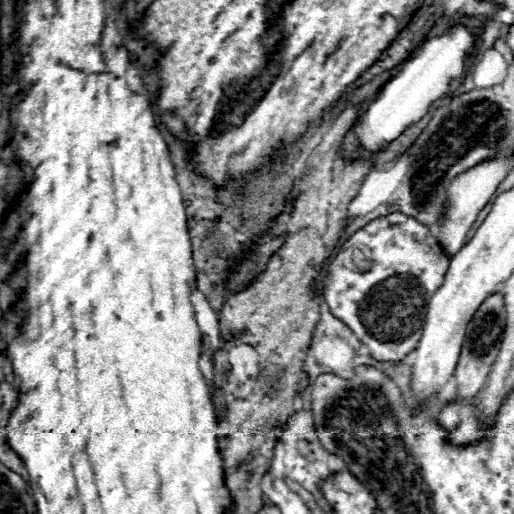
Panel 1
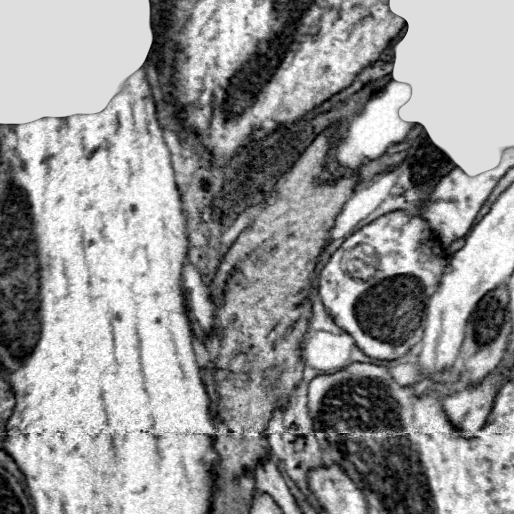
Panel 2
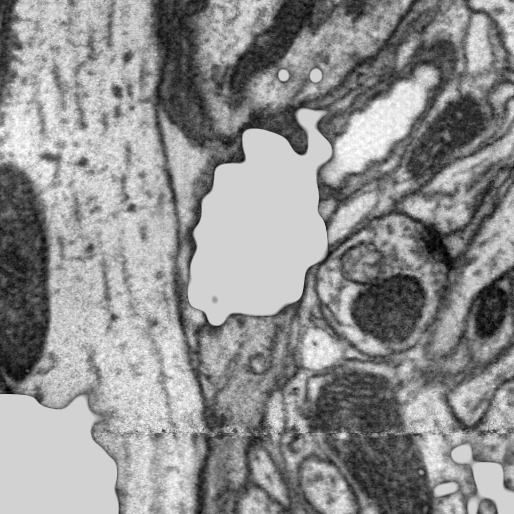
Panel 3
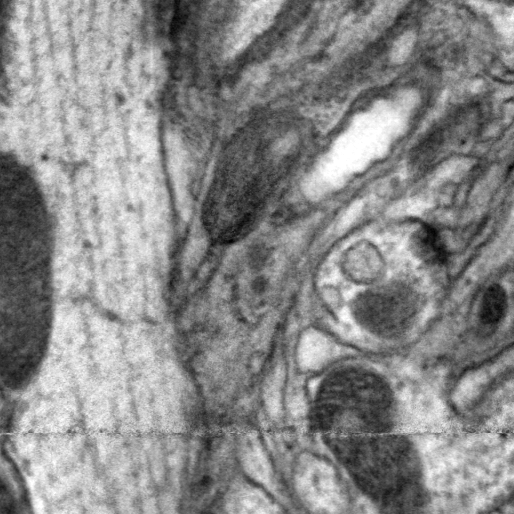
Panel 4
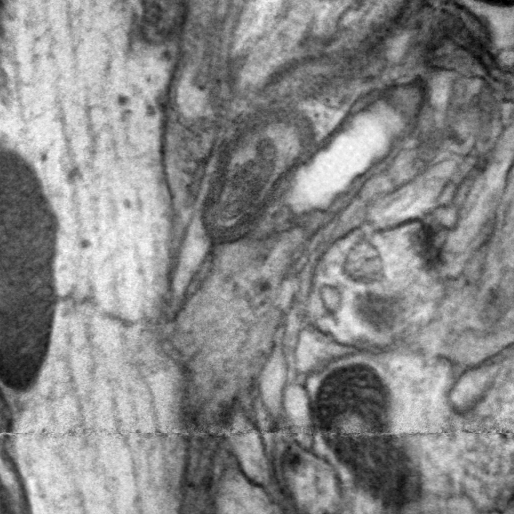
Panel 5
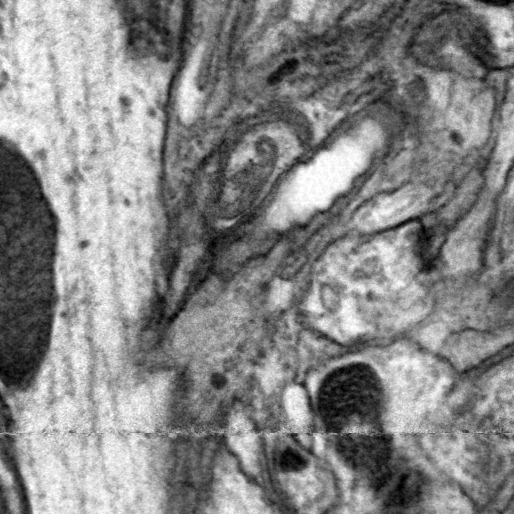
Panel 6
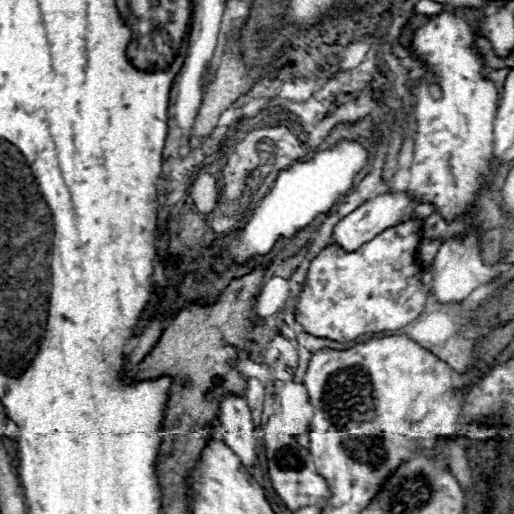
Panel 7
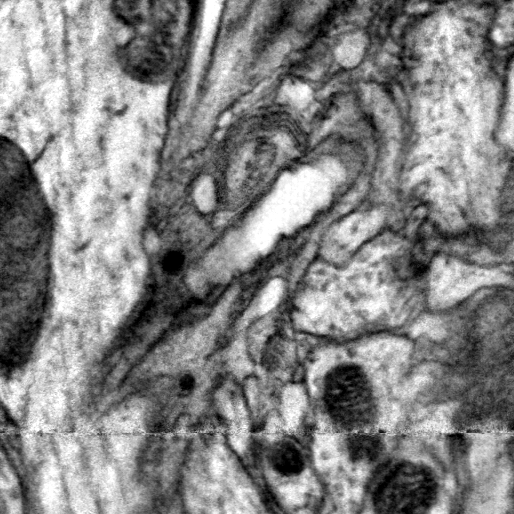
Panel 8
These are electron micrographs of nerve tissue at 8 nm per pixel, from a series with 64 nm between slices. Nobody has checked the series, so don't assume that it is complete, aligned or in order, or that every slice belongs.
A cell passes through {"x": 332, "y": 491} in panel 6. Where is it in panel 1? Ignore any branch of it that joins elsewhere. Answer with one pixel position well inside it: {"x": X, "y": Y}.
{"x": 354, "y": 504}

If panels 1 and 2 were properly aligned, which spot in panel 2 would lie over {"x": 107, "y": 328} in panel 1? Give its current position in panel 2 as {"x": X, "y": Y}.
{"x": 107, "y": 328}

